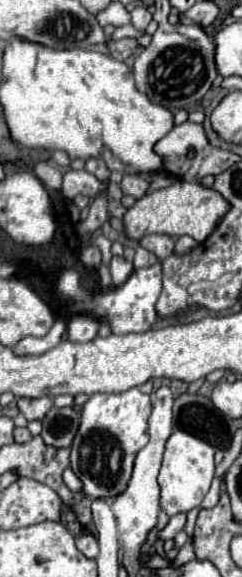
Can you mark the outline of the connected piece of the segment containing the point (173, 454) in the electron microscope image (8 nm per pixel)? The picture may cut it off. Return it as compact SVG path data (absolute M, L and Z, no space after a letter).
M175 430L167 444L165 444L165 458L159 472L159 486L161 486L161 508L167 512L167 516L175 516L179 512L189 512L191 508L201 506L201 500L209 492L211 480L215 476L215 448L197 436Z

